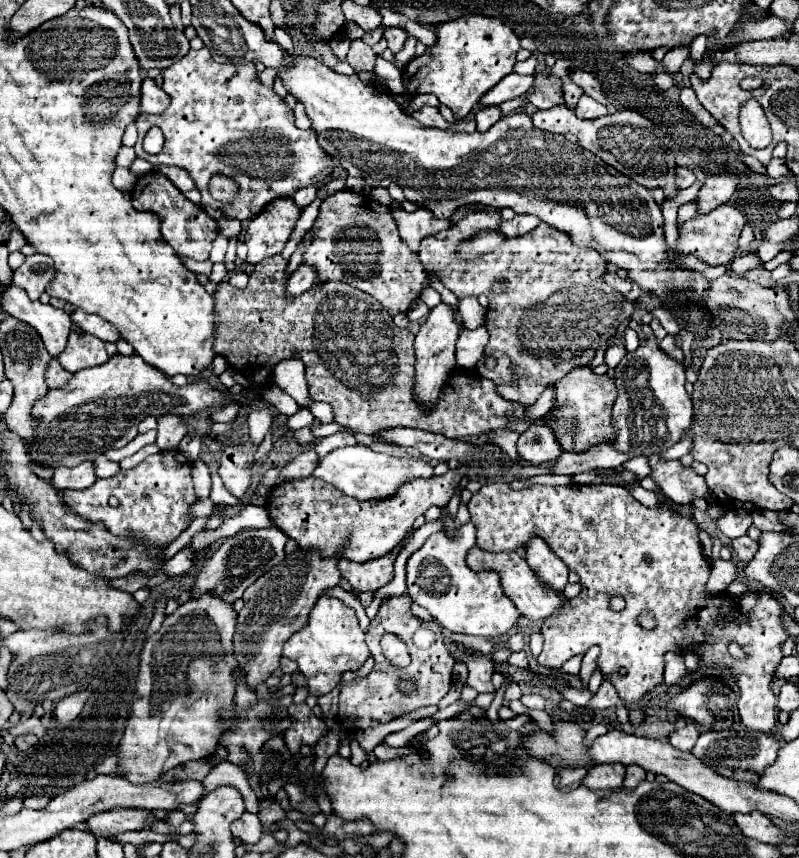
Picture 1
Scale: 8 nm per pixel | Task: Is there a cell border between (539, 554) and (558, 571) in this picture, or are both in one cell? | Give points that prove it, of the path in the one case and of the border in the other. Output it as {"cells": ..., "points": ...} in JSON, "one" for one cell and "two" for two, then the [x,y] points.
{"cells":"one","points":[[551,560]]}

